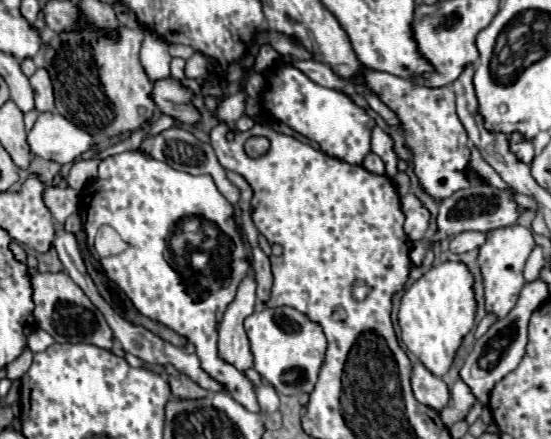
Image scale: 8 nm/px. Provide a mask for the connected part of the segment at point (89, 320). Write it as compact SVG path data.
M37 273L31 275L33 287L33 303L35 303L35 319L37 325L47 331L57 343L91 343L103 349L111 349L113 331L107 325L101 311L89 301L89 297L73 283L73 279L65 273Z

